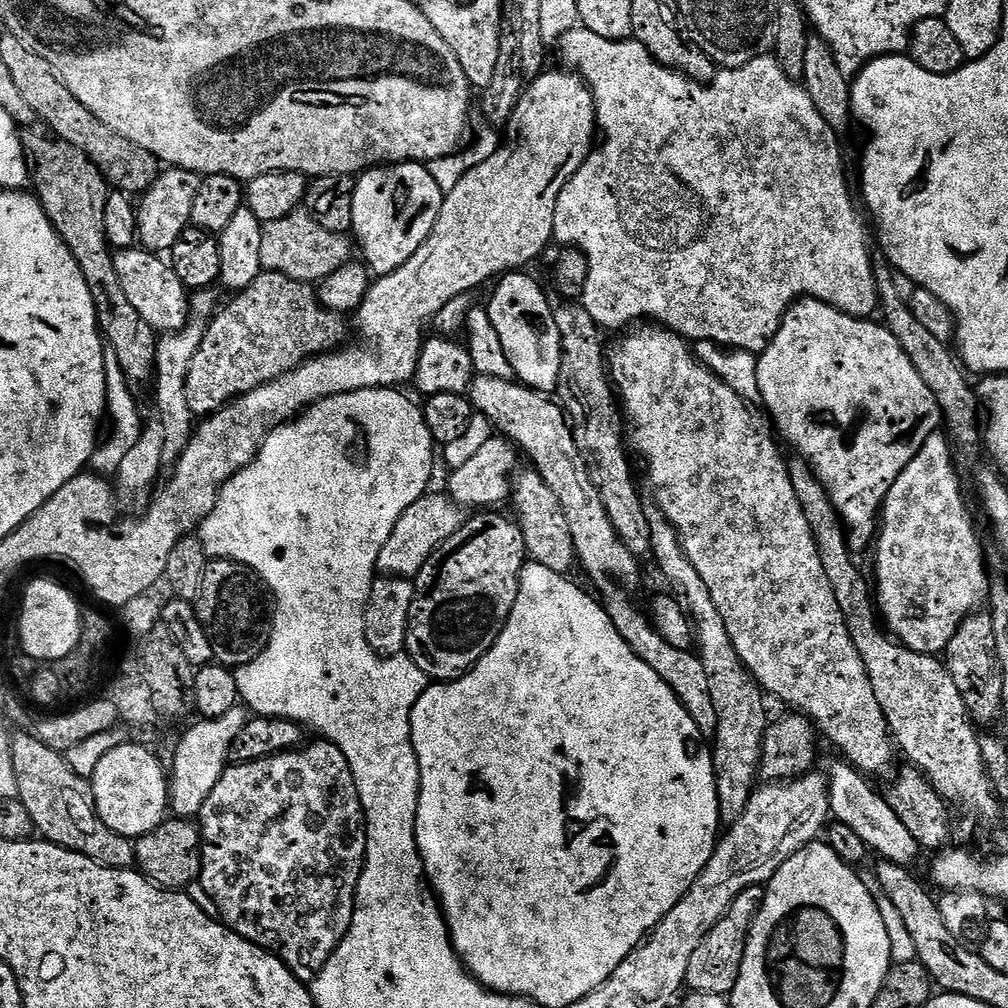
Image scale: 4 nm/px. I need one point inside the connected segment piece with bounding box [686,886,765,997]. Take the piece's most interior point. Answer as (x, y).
(714, 968)

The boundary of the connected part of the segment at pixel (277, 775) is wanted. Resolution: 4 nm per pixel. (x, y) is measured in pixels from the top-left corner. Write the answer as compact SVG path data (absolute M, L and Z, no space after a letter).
M320 738L317 741L317 744L310 745L311 743L309 743L307 746L297 748L294 752L283 752L277 756L245 764L236 762L225 767L222 778L218 778L218 786L214 786L214 790L210 790L210 798L206 798L198 817L200 830L199 881L205 887L206 894L216 904L219 919L242 938L246 938L252 944L257 944L267 952L273 952L299 980L305 982L311 982L320 975L320 971L326 966L326 962L332 957L334 950L350 930L350 922L356 909L356 887L364 869L364 855L366 854L364 811L362 802L358 798L358 786L354 782L350 762L346 762L346 754L342 754L342 750L338 750L338 746L334 746L329 740Z

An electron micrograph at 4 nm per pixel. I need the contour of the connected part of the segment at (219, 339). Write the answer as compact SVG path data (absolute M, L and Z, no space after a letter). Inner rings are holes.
M261 271L254 282L243 292L231 297L228 305L221 307L212 316L205 330L205 337L198 352L190 363L186 377L186 399L193 417L211 416L242 394L278 378L282 374L294 371L305 360L333 351L341 343L345 317L320 305L317 289L301 280L286 278L286 274Z

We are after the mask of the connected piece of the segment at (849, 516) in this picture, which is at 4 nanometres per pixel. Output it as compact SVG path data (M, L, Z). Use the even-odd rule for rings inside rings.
M797 300L784 315L766 350L758 356L758 390L762 404L768 407L767 415L775 431L784 435L789 446L796 448L792 450L808 461L828 491L846 529L848 546L856 554L873 543L890 486L910 466L926 438L933 436L942 424L940 407L934 394L930 394L930 386L922 382L914 362L898 346L898 338L883 323L874 321L851 316L821 300Z

